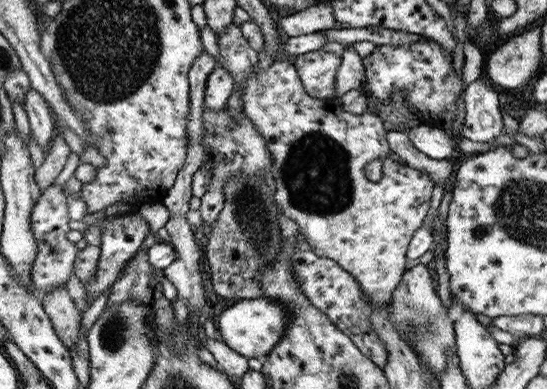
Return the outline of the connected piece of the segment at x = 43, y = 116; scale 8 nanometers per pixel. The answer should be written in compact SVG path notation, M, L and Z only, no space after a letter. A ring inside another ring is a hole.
M29 87L22 108L27 115L30 134L38 147L45 153L49 150L56 122L47 101L35 90Z

